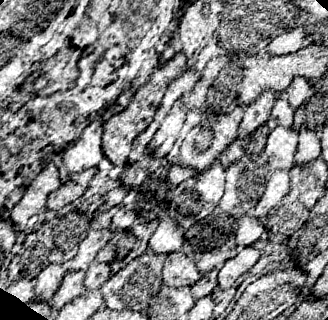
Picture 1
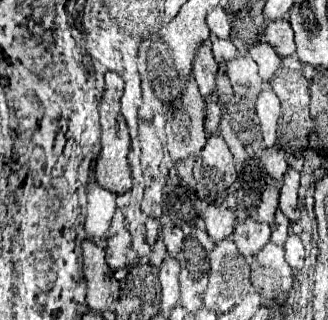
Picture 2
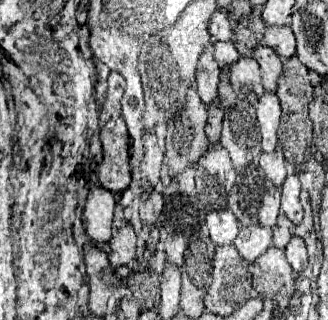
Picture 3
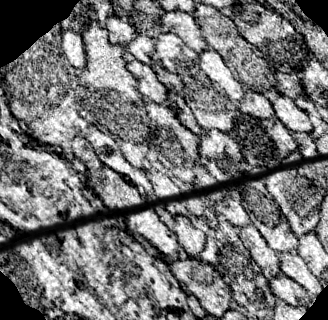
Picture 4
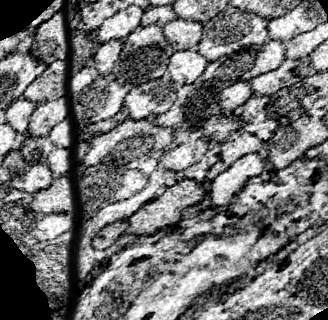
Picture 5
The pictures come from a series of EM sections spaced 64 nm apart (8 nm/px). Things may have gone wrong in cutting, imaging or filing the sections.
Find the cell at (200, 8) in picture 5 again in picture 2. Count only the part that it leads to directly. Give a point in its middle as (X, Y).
(273, 278)

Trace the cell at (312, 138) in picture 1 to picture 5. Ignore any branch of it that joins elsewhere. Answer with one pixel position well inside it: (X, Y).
(49, 113)

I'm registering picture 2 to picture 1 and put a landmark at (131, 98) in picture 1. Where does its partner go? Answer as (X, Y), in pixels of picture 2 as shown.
(98, 136)

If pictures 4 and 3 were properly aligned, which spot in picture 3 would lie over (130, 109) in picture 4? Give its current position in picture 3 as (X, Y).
(178, 91)

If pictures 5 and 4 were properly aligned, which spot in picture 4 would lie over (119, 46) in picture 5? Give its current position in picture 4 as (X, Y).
(273, 119)

